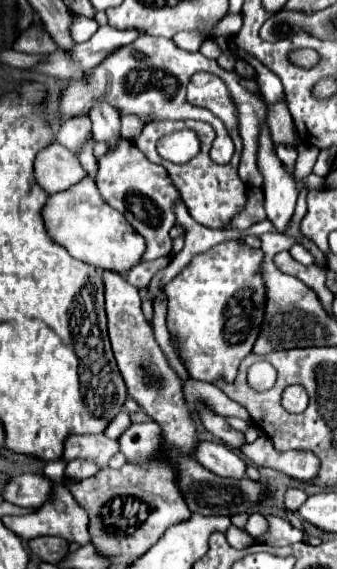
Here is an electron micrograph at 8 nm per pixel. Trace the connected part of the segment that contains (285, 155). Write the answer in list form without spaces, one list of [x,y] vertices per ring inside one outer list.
[[[279,145],[277,147],[277,157],[283,161],[283,165],[287,169],[291,169],[295,165],[295,159],[297,159],[297,151],[295,149],[289,149],[287,145]]]

